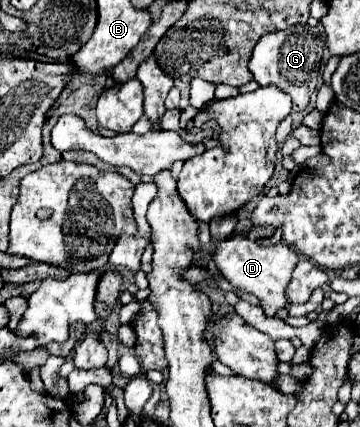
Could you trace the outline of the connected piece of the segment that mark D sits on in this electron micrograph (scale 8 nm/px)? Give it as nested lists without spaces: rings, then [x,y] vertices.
[[[240,231],[226,241],[218,241],[212,259],[220,275],[226,277],[226,281],[230,281],[240,291],[256,295],[262,301],[266,317],[274,317],[278,309],[286,307],[288,301],[284,297],[284,289],[290,283],[292,269],[300,261],[300,255],[294,249],[290,249],[284,241],[274,245],[258,245],[256,241],[250,241],[244,231]]]

